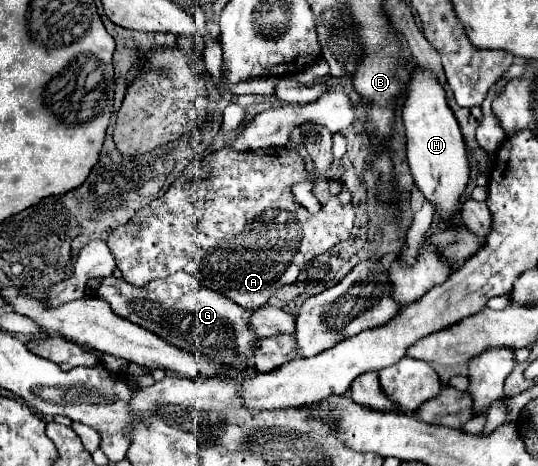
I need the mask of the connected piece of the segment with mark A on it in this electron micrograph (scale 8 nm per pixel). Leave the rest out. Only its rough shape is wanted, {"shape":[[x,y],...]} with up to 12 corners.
{"shape":[[295,149],[213,157],[137,233],[107,241],[143,287],[187,271],[253,311],[349,239],[325,179],[307,213]]}

